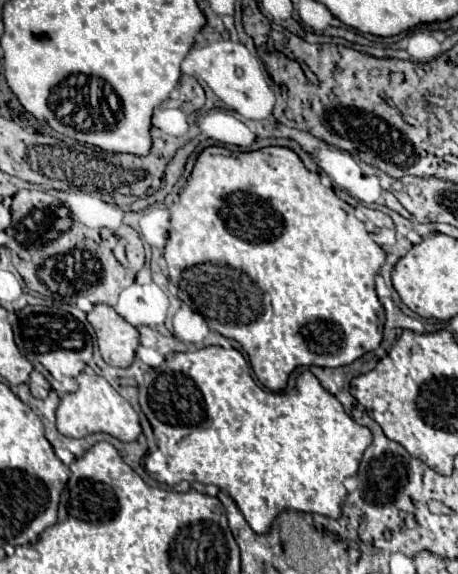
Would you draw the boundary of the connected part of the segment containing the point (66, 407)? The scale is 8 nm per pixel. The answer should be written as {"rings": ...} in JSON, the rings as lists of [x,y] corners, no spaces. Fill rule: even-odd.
{"rings":[[[78,375],[78,391],[68,393],[56,411],[56,427],[66,437],[86,437],[90,433],[110,433],[112,437],[120,441],[136,441],[142,433],[138,413],[132,409],[132,405],[100,375]]]}

